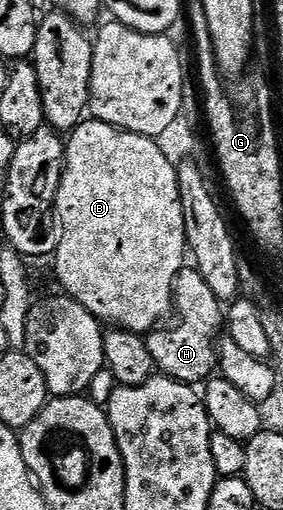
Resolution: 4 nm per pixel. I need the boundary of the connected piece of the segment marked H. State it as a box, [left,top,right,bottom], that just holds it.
[146,267,225,383]

